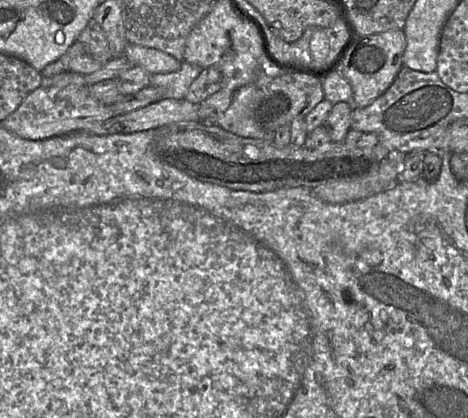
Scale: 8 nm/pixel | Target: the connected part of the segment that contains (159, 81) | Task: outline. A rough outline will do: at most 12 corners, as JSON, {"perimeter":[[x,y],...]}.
{"perimeter":[[181,61],[175,72],[152,75],[162,99],[185,99],[201,68]]}

